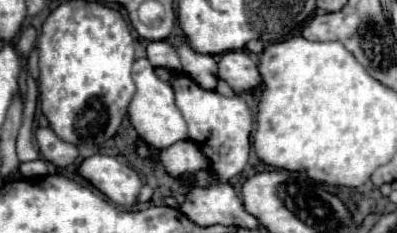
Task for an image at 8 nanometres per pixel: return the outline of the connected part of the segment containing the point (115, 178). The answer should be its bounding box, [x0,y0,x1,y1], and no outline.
[75,155,141,205]

